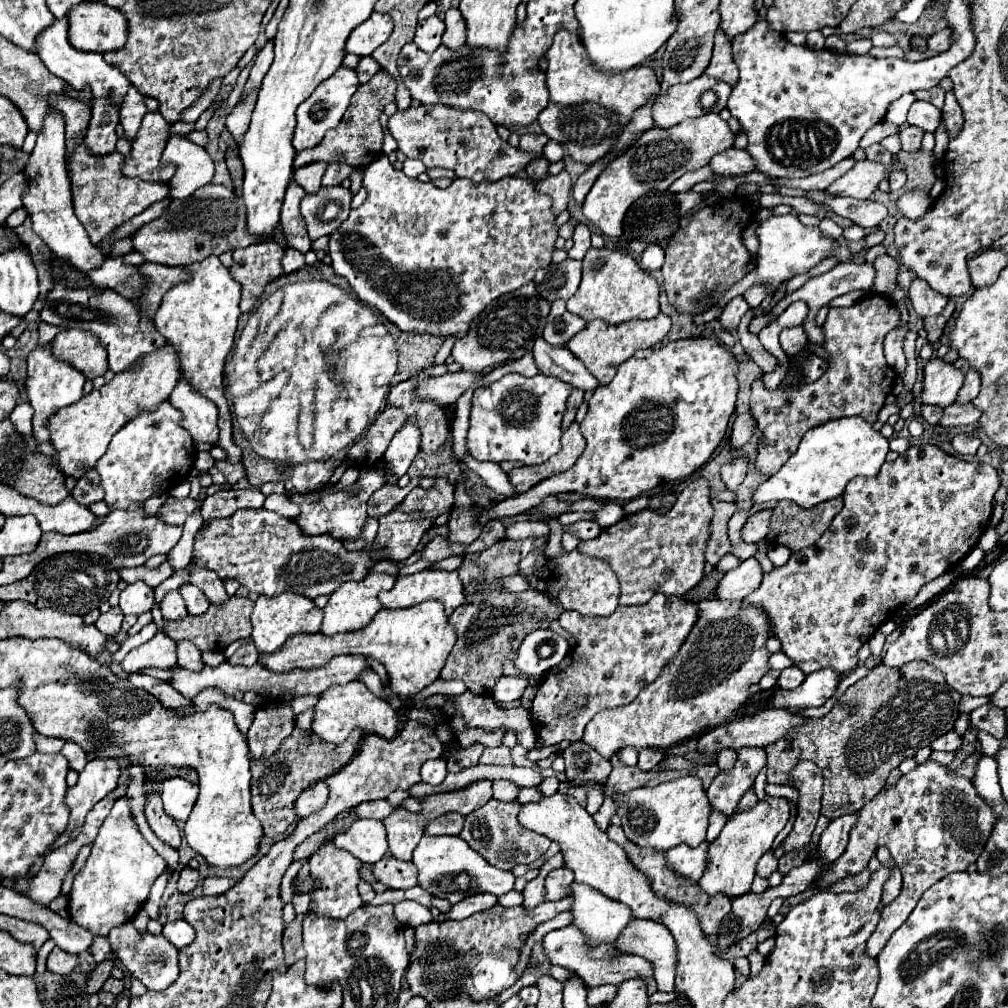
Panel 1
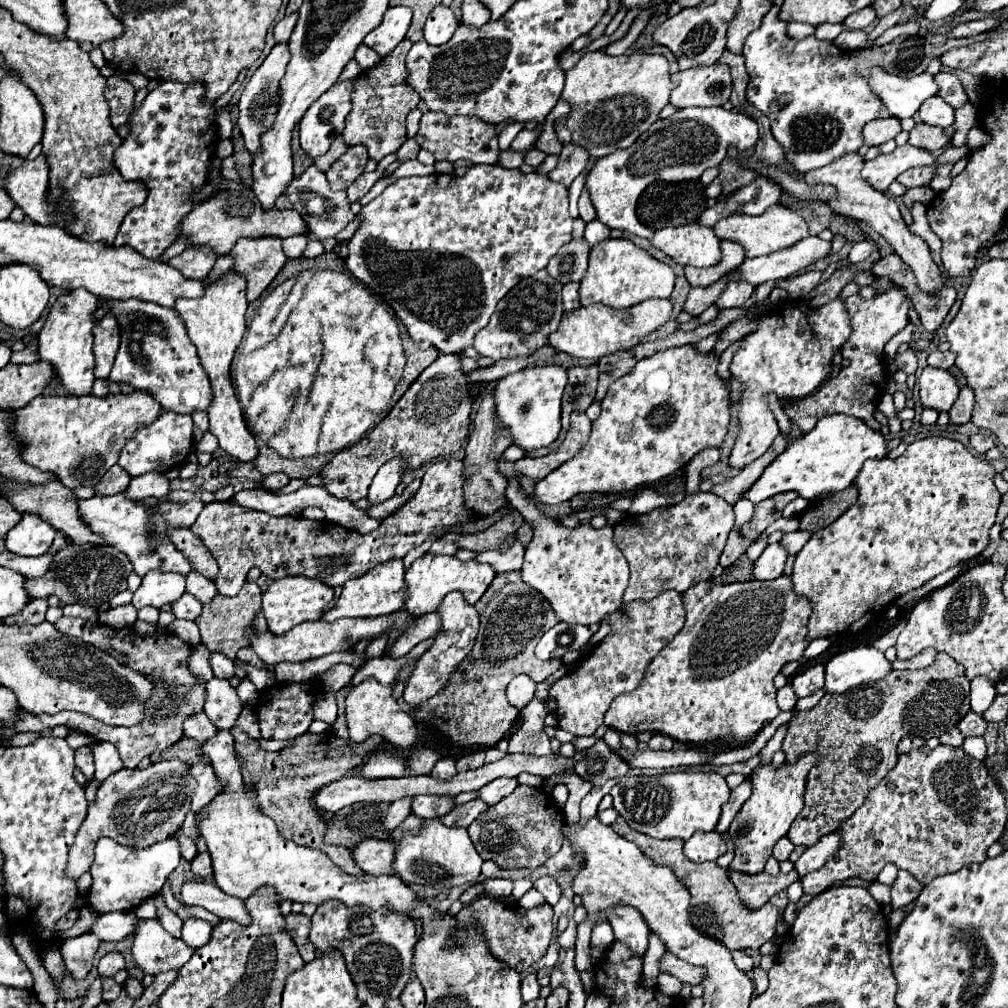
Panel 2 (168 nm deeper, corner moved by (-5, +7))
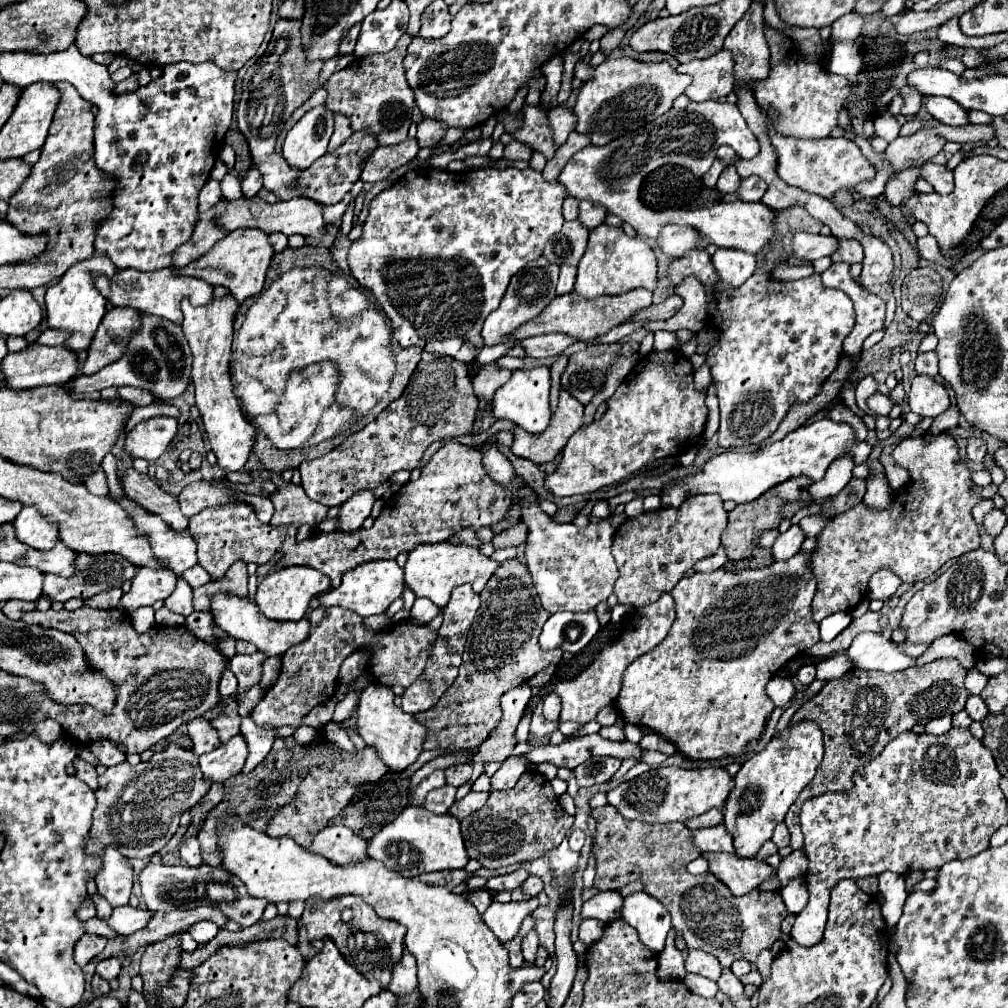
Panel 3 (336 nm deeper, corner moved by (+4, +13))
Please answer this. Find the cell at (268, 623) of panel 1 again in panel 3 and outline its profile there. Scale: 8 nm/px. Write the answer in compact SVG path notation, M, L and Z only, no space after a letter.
M286 566L276 570L274 574L266 576L260 584L258 584L258 592L254 596L256 604L260 606L262 614L270 620L302 620L308 612L308 604L310 600L320 594L330 590L330 578L314 568L306 568L306 566Z

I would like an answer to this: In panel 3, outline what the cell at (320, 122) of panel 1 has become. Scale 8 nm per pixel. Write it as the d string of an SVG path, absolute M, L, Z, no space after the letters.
M324 106L312 108L308 110L286 134L286 140L282 144L282 156L288 162L288 166L298 168L298 170L306 170L308 166L312 166L312 162L316 162L316 158L322 158L326 154L328 148L328 140L332 136L334 130L334 112L326 110Z

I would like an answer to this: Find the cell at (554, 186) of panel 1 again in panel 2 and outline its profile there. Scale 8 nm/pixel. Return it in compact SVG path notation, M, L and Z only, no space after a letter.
M565 144L561 150L561 156L559 156L559 164L555 170L549 172L549 178L553 182L561 182L569 188L571 182L583 172L587 160L589 160L589 154L581 146Z

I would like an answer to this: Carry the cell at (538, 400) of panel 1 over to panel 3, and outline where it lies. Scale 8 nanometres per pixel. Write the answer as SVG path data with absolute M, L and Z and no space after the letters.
M540 366L540 368L532 368L532 370L518 370L512 374L512 378L504 386L500 386L494 392L492 412L496 418L510 420L532 434L540 434L546 430L546 426L550 422L548 394L550 394L550 368Z

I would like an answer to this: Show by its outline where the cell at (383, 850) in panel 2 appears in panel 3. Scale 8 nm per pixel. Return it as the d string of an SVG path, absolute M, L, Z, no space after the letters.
M328 826L316 834L308 850L332 860L334 864L348 866L356 860L366 858L366 846L368 842L346 826Z

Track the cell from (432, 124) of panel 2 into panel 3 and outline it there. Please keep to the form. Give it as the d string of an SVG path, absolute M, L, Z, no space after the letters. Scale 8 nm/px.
M424 118L420 124L418 124L418 134L416 134L416 140L418 140L418 146L424 148L434 148L438 146L438 142L444 138L444 126L438 122L438 120L432 120L432 118Z

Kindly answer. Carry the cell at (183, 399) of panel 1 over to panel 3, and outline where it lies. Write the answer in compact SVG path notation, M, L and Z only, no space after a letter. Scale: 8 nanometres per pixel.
M142 314L142 318L144 318L142 328L132 334L128 350L118 362L104 366L104 370L92 376L76 376L64 388L68 392L84 394L84 392L94 392L94 390L104 390L108 386L116 386L116 388L134 386L134 388L150 390L160 400L170 400L170 398L180 396L190 382L190 370L192 370L192 354L182 334L182 328L174 322L168 322L164 318L156 318L150 314Z

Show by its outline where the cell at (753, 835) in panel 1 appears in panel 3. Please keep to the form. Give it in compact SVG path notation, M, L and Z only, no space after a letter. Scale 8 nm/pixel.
M800 720L790 722L788 728L774 736L762 752L742 764L734 778L734 790L730 792L724 806L724 824L734 836L734 848L740 858L756 856L760 846L772 838L776 824L784 820L788 808L814 778L822 756L824 746L820 728L810 720Z

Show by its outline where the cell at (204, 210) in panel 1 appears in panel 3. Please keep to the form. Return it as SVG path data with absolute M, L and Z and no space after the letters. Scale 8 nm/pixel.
M258 196L254 198L242 198L242 200L232 200L228 202L228 210L226 214L222 214L218 218L218 224L222 228L226 228L228 232L236 230L236 228L258 228L266 234L272 232L282 232L286 236L290 234L300 234L300 236L312 236L312 238L322 238L326 234L326 222L324 222L324 212L322 212L322 204L310 200L310 198L292 198L286 202L276 202L276 204L268 204L264 200L260 200Z

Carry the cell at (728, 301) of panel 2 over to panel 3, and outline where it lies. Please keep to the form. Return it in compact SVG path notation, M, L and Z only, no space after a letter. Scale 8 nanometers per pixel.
M718 248L712 256L716 272L720 274L722 284L740 286L744 284L756 270L756 256L744 250L724 250Z

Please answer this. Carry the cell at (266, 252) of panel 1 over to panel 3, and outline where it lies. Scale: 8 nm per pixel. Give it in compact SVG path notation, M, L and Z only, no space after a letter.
M234 230L226 238L214 244L210 252L206 252L202 258L190 262L184 268L174 270L178 276L196 276L206 280L212 286L224 286L230 290L230 294L242 302L250 296L256 296L264 286L264 276L270 266L270 260L274 256L272 246L268 244L268 234L262 230Z

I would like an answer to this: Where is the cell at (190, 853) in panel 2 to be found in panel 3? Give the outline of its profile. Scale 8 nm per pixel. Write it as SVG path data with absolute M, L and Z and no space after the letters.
M190 836L186 840L180 842L180 858L188 864L188 866L202 866L202 854L200 854L200 842L196 840L196 836Z

